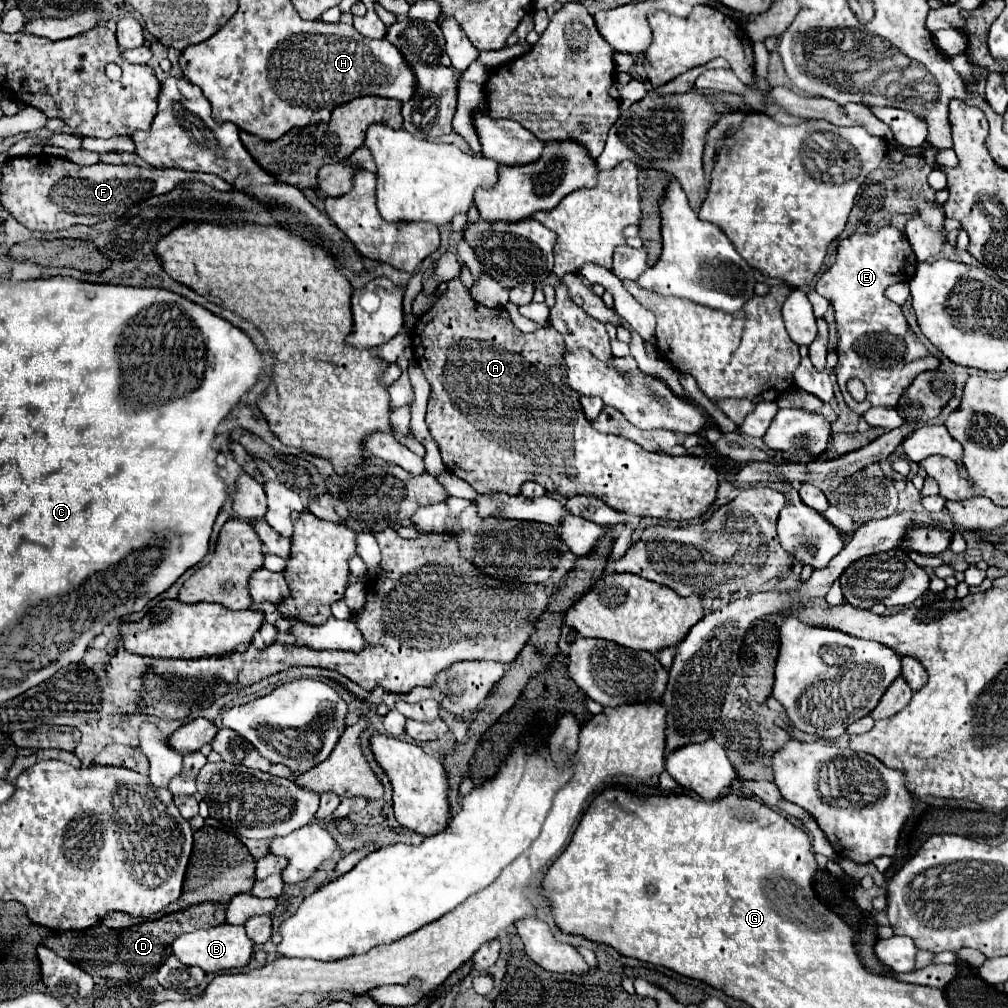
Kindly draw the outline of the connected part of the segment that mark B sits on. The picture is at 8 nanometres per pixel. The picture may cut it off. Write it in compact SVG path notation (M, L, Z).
M222 924L206 930L194 930L190 934L182 934L172 942L172 950L176 958L186 966L198 966L206 974L218 972L218 970L230 970L230 968L242 968L250 962L254 952L254 942L244 932L244 926L234 924Z

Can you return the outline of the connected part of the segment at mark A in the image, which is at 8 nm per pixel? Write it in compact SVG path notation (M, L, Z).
M454 278L448 282L446 292L434 302L434 306L424 312L412 332L412 348L414 348L414 358L418 366L424 370L426 380L430 382L430 400L428 400L428 412L426 412L426 424L430 430L430 436L436 440L440 452L442 452L442 462L446 464L448 472L454 476L466 480L476 492L486 492L486 490L502 490L506 494L518 494L524 482L538 482L542 484L548 492L558 494L562 498L570 496L596 496L602 498L610 508L616 508L626 514L638 514L638 516L656 516L656 518L672 518L672 520L690 520L698 518L702 512L708 510L708 506L716 500L716 490L718 490L718 474L706 462L704 458L696 456L668 456L668 454L658 454L658 452L648 452L642 450L638 444L632 440L626 440L622 436L606 436L600 434L592 422L586 418L582 406L580 406L580 394L574 392L566 382L566 372L562 372L562 348L564 340L556 330L536 330L532 334L522 334L516 330L508 318L508 312L504 308L486 308L478 302L472 300L470 290L460 282L460 278Z

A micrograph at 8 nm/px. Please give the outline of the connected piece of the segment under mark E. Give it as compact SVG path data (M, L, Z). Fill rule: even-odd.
M884 226L874 234L852 234L846 240L840 240L838 244L838 254L834 266L830 266L816 282L816 292L824 296L836 310L836 332L838 332L838 366L836 366L836 376L838 376L838 386L842 390L844 402L848 404L850 410L856 414L864 414L872 406L884 406L884 408L894 408L898 398L902 396L904 388L914 380L916 374L924 370L936 370L940 360L928 352L928 348L918 340L918 336L910 330L906 324L906 318L902 314L902 308L894 304L892 300L886 298L886 288L896 284L896 282L908 282L914 276L916 270L916 256L912 252L912 246L908 244L906 234L900 228L894 226ZM858 378L866 386L866 400L856 402L852 394L848 392L846 384L848 380Z

